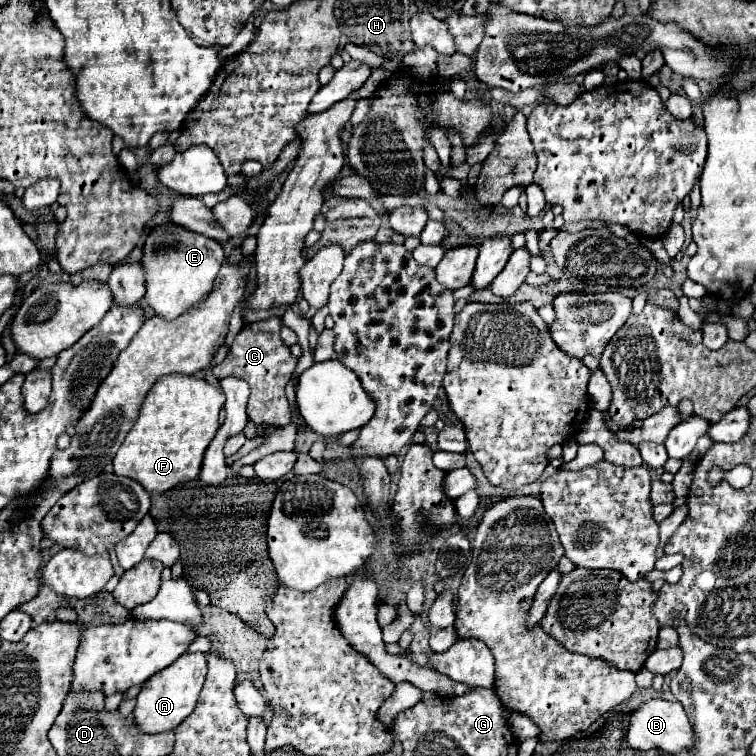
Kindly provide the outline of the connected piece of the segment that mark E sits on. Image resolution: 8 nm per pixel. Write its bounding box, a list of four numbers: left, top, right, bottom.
[140,222,226,320]

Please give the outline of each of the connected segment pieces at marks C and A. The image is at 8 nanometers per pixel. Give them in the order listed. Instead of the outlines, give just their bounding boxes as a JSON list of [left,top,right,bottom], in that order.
[[212,320,298,426],[134,654,206,734]]

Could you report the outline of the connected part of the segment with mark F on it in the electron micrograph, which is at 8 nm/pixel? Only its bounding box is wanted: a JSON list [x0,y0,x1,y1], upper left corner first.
[112,374,222,494]

